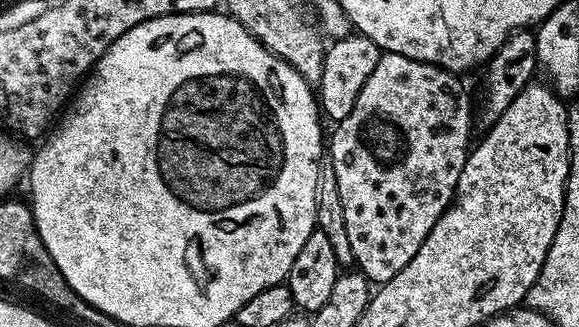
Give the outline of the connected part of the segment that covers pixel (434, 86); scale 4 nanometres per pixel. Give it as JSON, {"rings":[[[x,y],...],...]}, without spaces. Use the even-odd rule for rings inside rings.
{"rings":[[[383,52],[379,57],[377,66],[373,66],[373,74],[365,78],[365,86],[361,86],[361,94],[357,94],[357,102],[353,105],[353,110],[349,110],[349,115],[341,118],[334,125],[335,133],[329,136],[329,163],[333,166],[333,174],[337,174],[337,190],[341,194],[341,207],[345,209],[345,230],[349,233],[349,246],[353,246],[355,264],[358,271],[367,277],[368,281],[376,285],[384,284],[393,274],[401,274],[405,266],[409,266],[409,261],[413,259],[413,254],[421,250],[421,242],[433,230],[437,218],[449,207],[455,198],[455,187],[461,178],[461,170],[467,161],[467,153],[472,147],[471,124],[473,128],[473,100],[467,93],[467,88],[462,84],[460,77],[454,72],[445,70],[436,64],[429,62],[417,62],[413,58],[405,58],[405,54],[393,54]]]}

